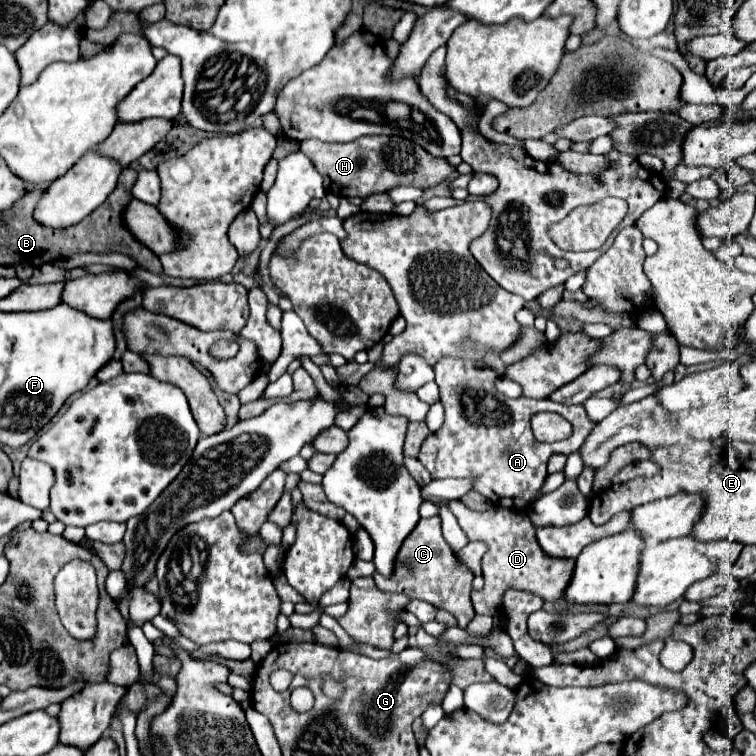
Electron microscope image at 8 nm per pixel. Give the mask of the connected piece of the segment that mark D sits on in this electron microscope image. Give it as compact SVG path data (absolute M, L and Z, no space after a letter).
M449 500L449 510L455 514L459 526L471 540L483 540L489 544L489 552L483 556L483 578L485 586L479 592L471 594L473 608L477 614L489 614L499 612L503 608L503 592L507 588L523 590L537 594L544 601L554 602L563 596L565 586L571 580L573 574L573 560L555 560L547 558L547 554L539 548L535 540L535 528L527 516L527 512L515 512L501 506L491 506L485 512L475 512L467 508L461 500Z

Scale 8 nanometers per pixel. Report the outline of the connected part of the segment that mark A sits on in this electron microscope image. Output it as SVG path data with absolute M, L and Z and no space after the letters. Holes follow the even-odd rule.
M489 352L483 362L443 358L435 364L435 382L445 406L445 422L439 432L427 436L421 444L419 460L437 478L473 478L473 490L483 494L493 504L529 504L547 478L547 460L553 454L573 454L579 444L591 434L595 422L583 406L565 406L545 400L517 398L511 400L499 394L493 386L497 376L503 376L505 364L495 352ZM537 412L557 412L573 424L571 438L555 444L533 440L531 416Z

